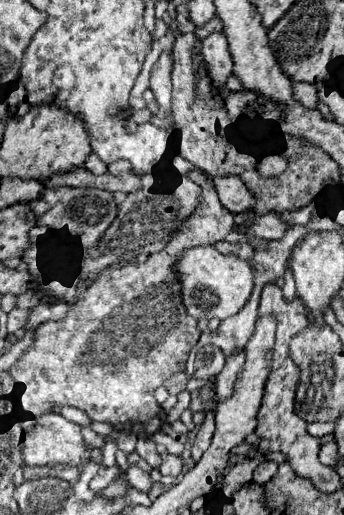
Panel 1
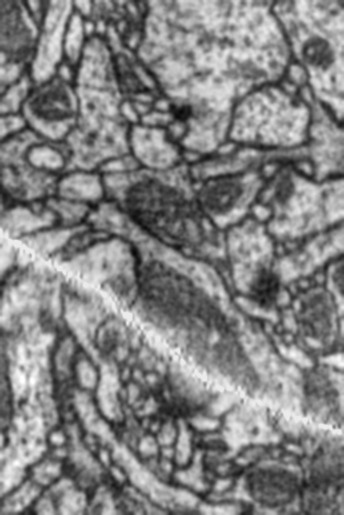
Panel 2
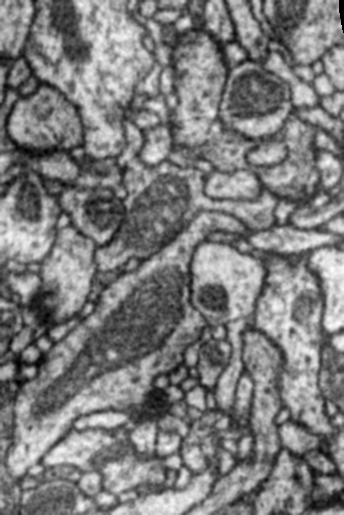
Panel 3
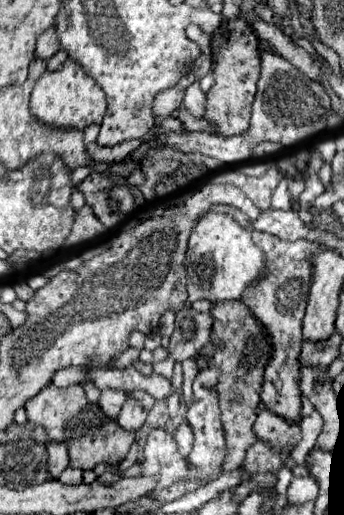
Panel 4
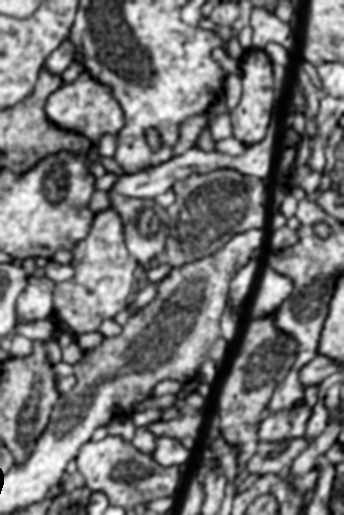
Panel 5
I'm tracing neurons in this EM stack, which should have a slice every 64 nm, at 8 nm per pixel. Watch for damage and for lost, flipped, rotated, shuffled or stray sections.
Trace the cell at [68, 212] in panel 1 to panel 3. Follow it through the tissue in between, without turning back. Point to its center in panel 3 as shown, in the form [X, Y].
[100, 213]

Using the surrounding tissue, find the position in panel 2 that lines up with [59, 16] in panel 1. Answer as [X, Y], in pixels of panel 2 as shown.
[251, 13]

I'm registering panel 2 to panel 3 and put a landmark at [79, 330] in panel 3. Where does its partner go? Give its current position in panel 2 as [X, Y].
[240, 320]

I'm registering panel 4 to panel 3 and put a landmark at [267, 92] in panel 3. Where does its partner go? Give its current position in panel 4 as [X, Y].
[301, 102]

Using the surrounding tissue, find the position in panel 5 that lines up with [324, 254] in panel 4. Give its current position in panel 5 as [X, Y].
[334, 263]

